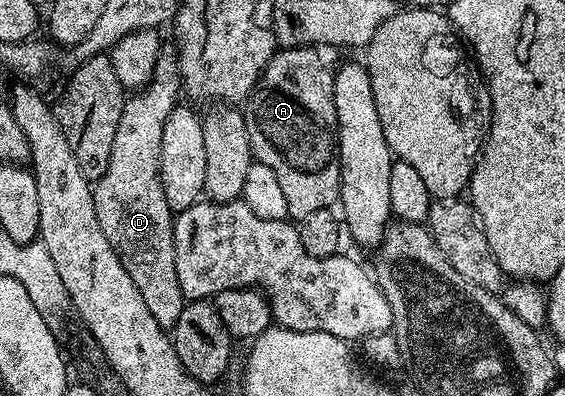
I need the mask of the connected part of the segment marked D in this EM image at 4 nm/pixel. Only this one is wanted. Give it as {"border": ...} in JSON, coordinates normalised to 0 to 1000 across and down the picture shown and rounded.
{"border":[[[297,136],[280,141],[269,202],[223,250],[218,288],[211,303],[211,328],[204,338],[193,417],[165,475],[165,508],[182,591],[189,591],[216,672],[225,682],[225,692],[232,692],[232,712],[246,722],[246,742],[253,742],[253,763],[260,763],[267,793],[274,793],[274,813],[281,813],[294,833],[306,831],[310,813],[317,813],[317,793],[324,793],[331,765],[326,742],[320,740],[310,662],[310,611],[306,609],[310,535],[292,508],[292,482],[285,457],[288,308],[296,308],[296,288],[303,288],[303,278],[315,270],[313,240],[322,240],[322,232],[320,169],[312,149]]]}

